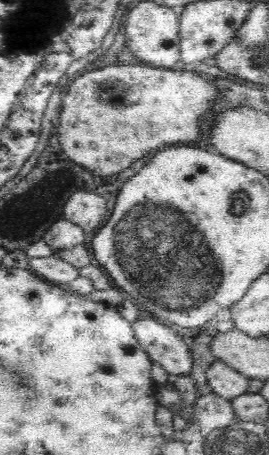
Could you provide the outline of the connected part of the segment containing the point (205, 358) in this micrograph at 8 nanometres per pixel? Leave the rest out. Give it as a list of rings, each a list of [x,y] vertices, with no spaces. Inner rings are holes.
[[[202,327],[193,339],[192,345],[189,347],[193,359],[192,373],[190,373],[190,376],[196,381],[196,389],[198,390],[199,397],[213,392],[213,390],[208,387],[206,376],[206,371],[208,371],[216,359],[210,351],[212,338],[213,337],[205,331],[205,327]]]

